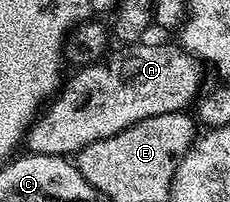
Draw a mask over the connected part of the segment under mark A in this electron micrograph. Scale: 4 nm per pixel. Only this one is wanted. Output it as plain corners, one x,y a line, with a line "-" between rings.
146,44
119,48
119,53
111,52
95,65
83,65
71,72
74,74
65,78
49,104
30,122
25,148
31,153
66,157
144,119
189,110
203,88
203,66
198,58
177,44

